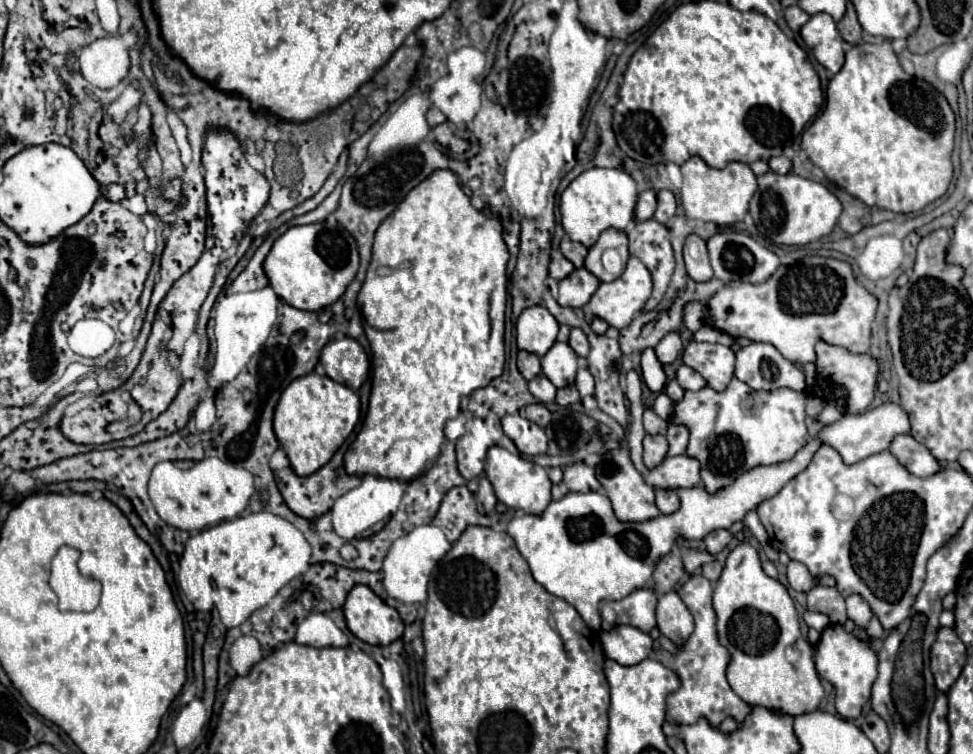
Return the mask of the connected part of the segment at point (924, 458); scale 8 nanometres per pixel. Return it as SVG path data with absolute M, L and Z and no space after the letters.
M897 435L889 451L899 459L899 463L907 467L907 471L917 477L929 477L941 471L941 465L931 455L931 451L919 441L915 441L911 435Z

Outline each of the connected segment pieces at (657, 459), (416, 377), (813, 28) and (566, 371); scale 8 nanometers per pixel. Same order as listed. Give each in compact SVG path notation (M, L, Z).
M645 435L643 447L645 447L645 451L643 451L645 465L649 469L655 469L665 459L667 449L669 449L669 443L667 443L667 439L663 435Z
M435 171L431 175L431 179L425 179L423 183L419 183L419 187L415 187L411 191L411 195L407 195L407 199L403 199L403 203L397 207L397 211L387 217L379 231L375 233L375 243L373 243L373 259L371 265L367 269L367 277L363 283L363 289L357 295L357 305L365 317L367 327L371 327L373 331L367 331L367 339L371 348L371 364L372 364L372 389L371 399L369 399L369 409L367 415L363 419L363 427L357 433L355 441L351 443L351 451L345 453L345 471L349 475L375 475L375 477L385 477L385 479L397 479L397 481L411 481L417 479L419 475L425 473L427 463L433 463L441 451L441 445L445 441L445 423L449 419L453 419L459 413L459 405L461 399L467 397L469 393L473 393L475 389L485 387L487 383L491 383L495 377L501 375L503 365L505 365L505 357L499 351L499 357L495 357L491 351L487 349L487 341L489 341L489 333L491 333L491 319L489 319L489 309L491 309L491 293L495 289L495 285L507 285L507 261L509 261L509 251L507 245L501 237L501 221L499 217L491 215L489 217L483 211L477 211L469 197L463 193L459 179L453 171Z
M827 13L813 15L801 27L801 37L809 47L809 51L825 69L829 69L831 73L837 73L843 67L843 61L845 61L843 39L831 15Z
M555 343L541 357L541 371L555 387L567 387L575 381L577 355L567 343Z

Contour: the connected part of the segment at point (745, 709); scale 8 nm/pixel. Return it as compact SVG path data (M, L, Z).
M691 575L679 587L679 597L695 617L695 631L677 649L677 653L669 653L665 649L655 651L655 659L673 669L675 675L681 679L681 687L667 697L667 721L671 725L691 725L699 719L707 719L709 725L717 727L727 717L741 723L749 713L749 705L739 695L735 695L725 677L731 653L719 643L715 627L715 611L711 607L711 595L713 595L711 581L705 579L703 575Z

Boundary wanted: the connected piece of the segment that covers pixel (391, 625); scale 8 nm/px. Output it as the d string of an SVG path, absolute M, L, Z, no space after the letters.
M353 587L343 611L351 633L365 643L389 645L403 635L403 621L399 613L383 603L369 587Z

